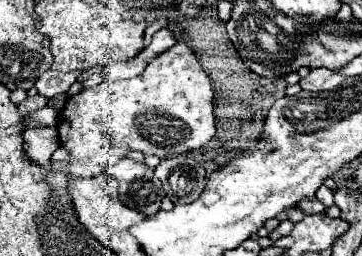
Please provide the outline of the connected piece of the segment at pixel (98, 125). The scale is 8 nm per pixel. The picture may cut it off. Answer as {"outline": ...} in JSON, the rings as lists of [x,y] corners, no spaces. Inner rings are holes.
{"outline":[[[179,41],[175,47],[149,61],[141,75],[125,81],[105,79],[97,87],[83,89],[81,93],[69,97],[59,113],[57,133],[59,145],[69,153],[69,159],[65,159],[69,175],[95,177],[101,175],[107,165],[123,159],[129,151],[141,151],[143,155],[157,155],[159,159],[167,159],[203,147],[217,131],[213,127],[213,117],[211,81],[195,53],[183,41]]]}

